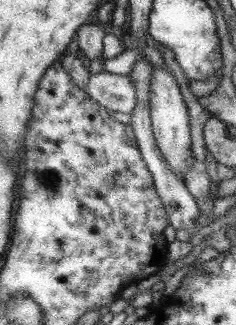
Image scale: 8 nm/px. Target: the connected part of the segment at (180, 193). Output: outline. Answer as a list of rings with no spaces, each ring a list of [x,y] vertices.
[[[144,57],[137,58],[137,60],[133,62],[132,68],[128,77],[134,83],[134,98],[136,99],[136,102],[134,110],[130,112],[131,121],[128,123],[128,126],[132,129],[137,148],[139,149],[147,170],[152,176],[157,197],[166,212],[169,226],[172,226],[175,230],[188,231],[188,229],[196,224],[195,219],[199,215],[198,206],[196,201],[191,197],[187,187],[183,186],[183,180],[177,178],[177,176],[169,170],[167,163],[163,160],[163,156],[161,156],[161,152],[159,152],[159,148],[157,148],[157,145],[155,145],[154,142],[148,110],[148,89],[150,79],[152,78],[150,62],[145,60]]]

